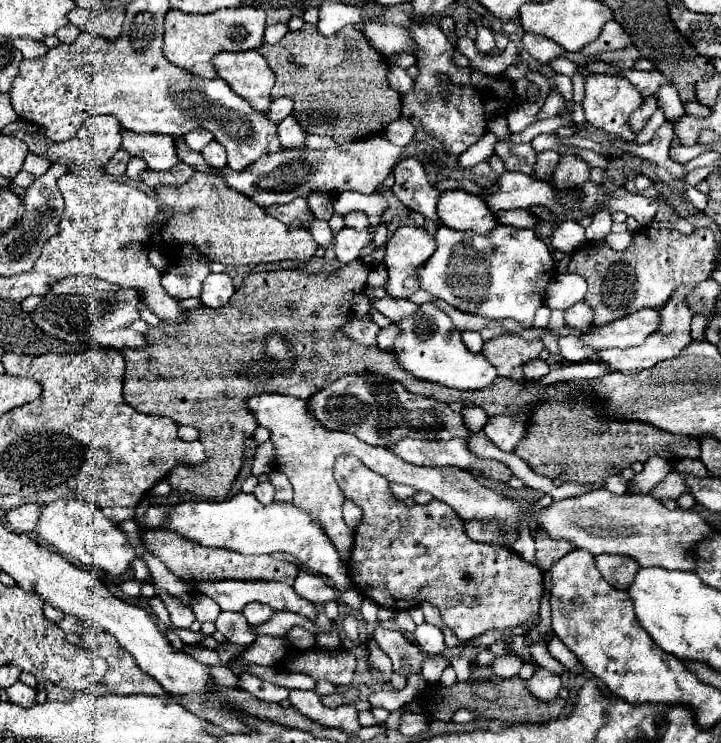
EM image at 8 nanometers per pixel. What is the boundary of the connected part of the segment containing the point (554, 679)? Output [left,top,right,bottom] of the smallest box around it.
[527,666,561,700]

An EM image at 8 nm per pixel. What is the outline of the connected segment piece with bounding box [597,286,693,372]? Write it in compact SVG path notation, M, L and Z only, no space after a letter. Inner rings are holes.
M693 286L679 288L677 292L673 292L669 302L661 308L661 328L657 328L657 332L653 332L653 336L649 336L649 340L645 340L645 344L635 346L635 348L625 348L625 350L601 350L597 354L599 360L607 362L611 366L611 370L639 372L641 368L649 368L661 360L677 356L687 344L693 342L693 336L691 336L693 310L689 308L689 304L685 304L685 296L689 296L689 292L693 292Z

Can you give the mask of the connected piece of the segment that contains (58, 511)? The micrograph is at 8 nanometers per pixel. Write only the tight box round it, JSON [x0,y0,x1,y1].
[35,500,135,576]

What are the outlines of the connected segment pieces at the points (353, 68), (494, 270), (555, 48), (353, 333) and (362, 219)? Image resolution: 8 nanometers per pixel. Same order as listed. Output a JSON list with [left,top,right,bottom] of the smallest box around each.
[[259,24,401,144],[419,224,555,328],[523,32,563,62],[341,318,379,346],[343,212,369,230]]

